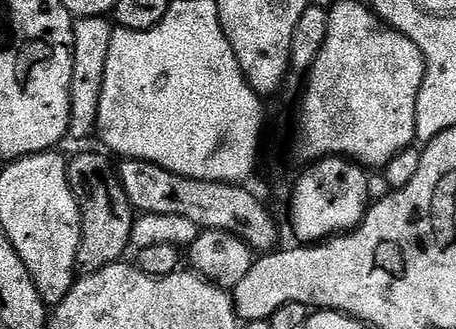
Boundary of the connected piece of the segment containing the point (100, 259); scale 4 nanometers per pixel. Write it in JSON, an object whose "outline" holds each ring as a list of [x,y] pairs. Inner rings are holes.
{"outline":[[[107,152],[80,153],[68,161],[68,185],[80,204],[80,246],[77,270],[81,274],[97,273],[102,267],[123,262],[124,252],[132,245],[132,228],[138,216],[120,182],[120,170]]]}

